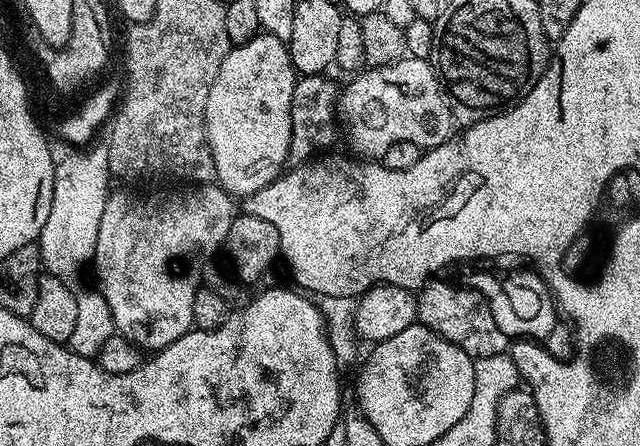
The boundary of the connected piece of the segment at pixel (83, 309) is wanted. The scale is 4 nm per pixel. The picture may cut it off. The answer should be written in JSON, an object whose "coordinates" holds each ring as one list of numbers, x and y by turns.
{"coordinates":[[104,144,95,146,81,149,81,154,68,154,56,162,50,216,46,216,46,224,42,224,38,239,43,269,54,277,61,278,78,300,78,320,74,327,74,336,70,336,67,345,84,358,99,355,102,344,114,332,112,313,106,300,100,295,99,289,88,290,84,283,84,277,87,274,89,277,90,267,96,256,98,220,102,220,102,208,106,208,110,193,108,147]]}

